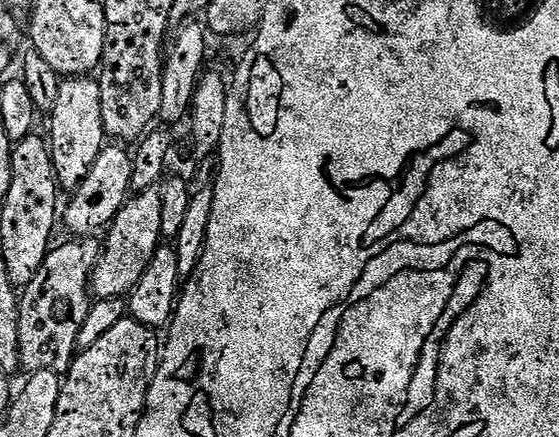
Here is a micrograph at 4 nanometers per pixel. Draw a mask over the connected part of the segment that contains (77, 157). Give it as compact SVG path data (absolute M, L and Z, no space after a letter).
M93 76L67 77L61 82L50 121L48 144L54 155L54 170L63 190L74 191L92 171L108 138L102 118L102 92Z

